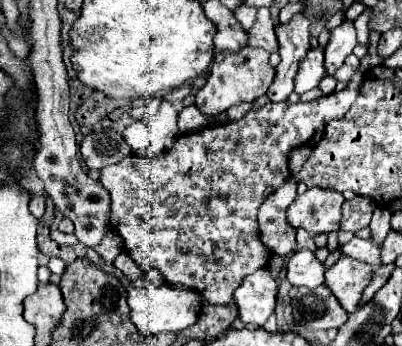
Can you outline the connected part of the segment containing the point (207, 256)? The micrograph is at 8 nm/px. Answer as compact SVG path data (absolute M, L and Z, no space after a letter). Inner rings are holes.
M356 72L348 82L348 88L342 92L332 92L314 102L268 102L258 110L250 110L238 122L182 134L164 156L144 158L132 154L120 160L120 164L102 168L100 182L112 198L110 222L124 238L124 248L132 260L144 272L156 268L162 272L164 280L202 292L206 302L228 304L242 278L264 268L270 260L270 250L260 242L256 214L268 194L278 190L290 178L288 152L306 144L330 120L344 116L356 100L362 80L364 74Z

